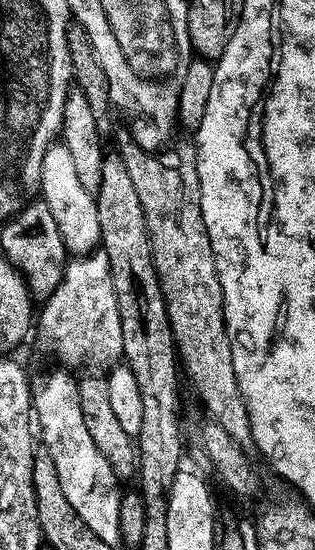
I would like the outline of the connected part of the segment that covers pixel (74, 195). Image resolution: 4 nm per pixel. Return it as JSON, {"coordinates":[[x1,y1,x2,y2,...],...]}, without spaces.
{"coordinates":[[65,149,51,150,42,163,42,181,40,199,52,213,56,229,62,238,63,248,74,250,74,253,88,253,100,240,100,221,96,213,97,198,80,185,72,157]]}

